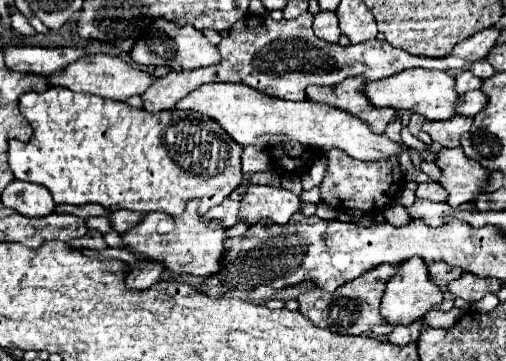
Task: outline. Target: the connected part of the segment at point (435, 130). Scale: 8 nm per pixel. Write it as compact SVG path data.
M457 113L447 121L425 121L423 131L429 133L431 139L441 147L459 147L459 137L469 131L471 121L473 119Z

